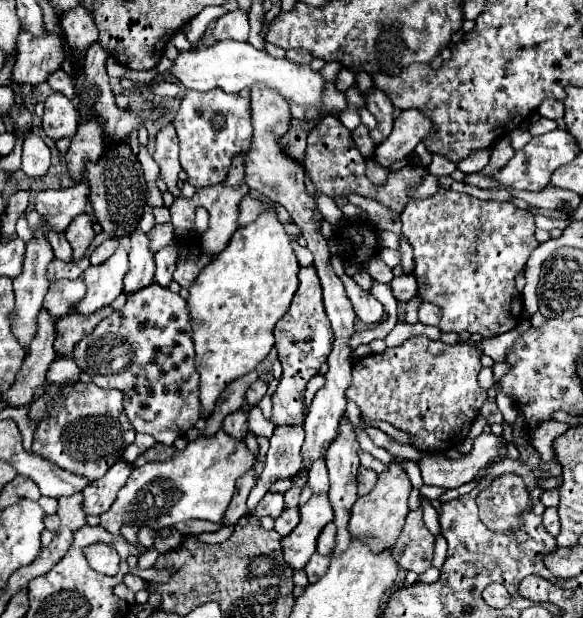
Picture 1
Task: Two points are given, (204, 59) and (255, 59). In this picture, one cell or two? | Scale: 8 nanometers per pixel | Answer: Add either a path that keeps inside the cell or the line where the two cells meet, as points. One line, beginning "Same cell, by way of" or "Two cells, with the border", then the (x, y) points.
Same cell, by way of (229, 66)

